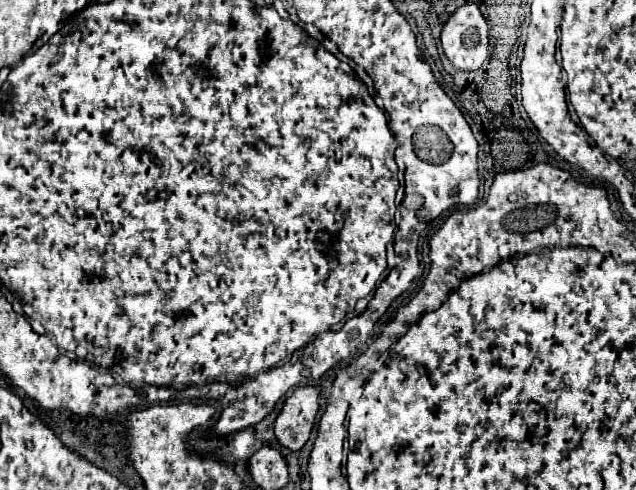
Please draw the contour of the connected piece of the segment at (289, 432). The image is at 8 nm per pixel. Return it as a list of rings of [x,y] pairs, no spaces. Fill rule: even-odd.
[[[302,386],[296,388],[294,394],[284,402],[274,422],[274,434],[284,448],[300,450],[310,438],[320,408],[318,394],[320,394],[318,388]]]

